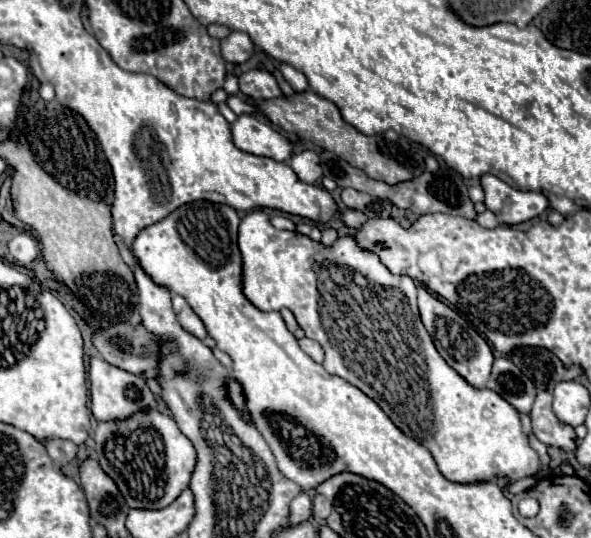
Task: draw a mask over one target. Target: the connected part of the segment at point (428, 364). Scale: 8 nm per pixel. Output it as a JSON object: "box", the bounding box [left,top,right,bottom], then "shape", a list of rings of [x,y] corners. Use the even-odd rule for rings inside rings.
{"box":[238,209,540,483],"shape":[[[261,209],[250,211],[240,221],[238,247],[242,251],[244,295],[250,299],[250,303],[254,303],[262,311],[278,311],[284,307],[290,309],[298,325],[304,329],[304,335],[324,347],[324,369],[332,375],[346,379],[348,383],[356,385],[364,395],[374,399],[404,435],[422,443],[430,451],[440,473],[448,481],[476,483],[490,477],[506,477],[514,483],[522,477],[534,475],[540,469],[540,459],[536,451],[528,445],[528,437],[522,433],[518,411],[496,391],[472,387],[440,357],[430,335],[420,323],[416,307],[416,285],[408,275],[390,273],[376,253],[362,249],[350,235],[338,237],[332,247],[326,247],[320,241],[316,241],[314,247],[314,239],[306,235],[272,227],[270,217]],[[318,257],[326,257],[328,261],[318,265]]]}

